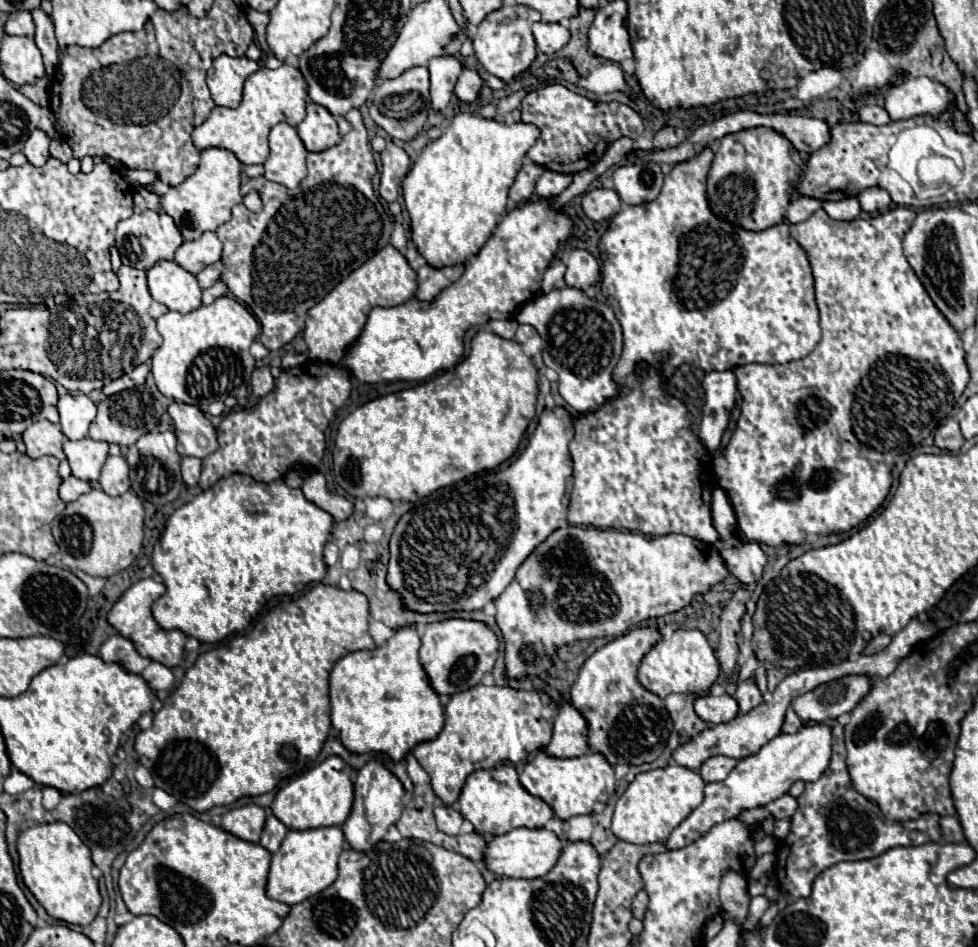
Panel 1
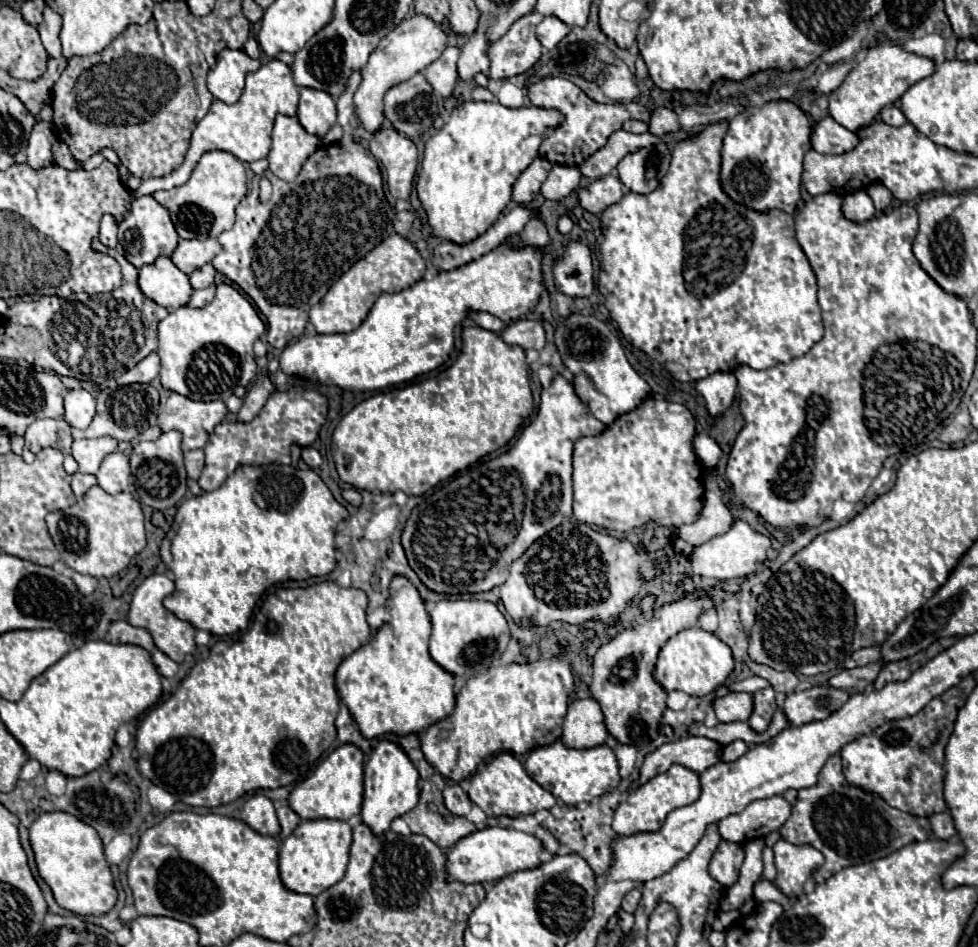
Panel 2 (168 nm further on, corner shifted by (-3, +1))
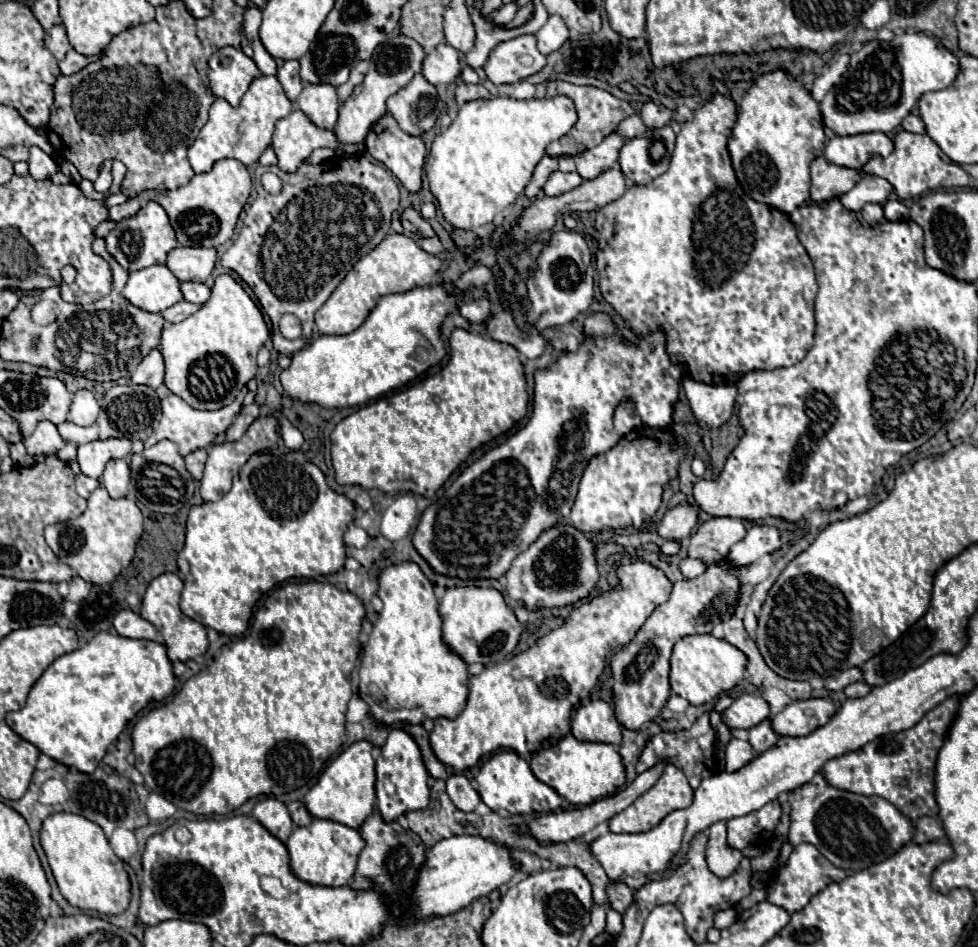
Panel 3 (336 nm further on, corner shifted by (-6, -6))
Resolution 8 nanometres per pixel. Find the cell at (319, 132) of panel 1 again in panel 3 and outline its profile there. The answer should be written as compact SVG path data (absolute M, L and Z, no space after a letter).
M305 84L297 98L297 106L317 126L333 130L339 114L337 92L329 84Z

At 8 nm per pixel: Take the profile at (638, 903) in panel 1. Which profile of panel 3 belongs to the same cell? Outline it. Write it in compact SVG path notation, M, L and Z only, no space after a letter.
M615 882L615 884L607 886L607 898L611 900L613 910L617 910L619 914L623 914L631 906L633 896L635 896L635 892L631 888L627 888L625 884L621 884L621 882Z

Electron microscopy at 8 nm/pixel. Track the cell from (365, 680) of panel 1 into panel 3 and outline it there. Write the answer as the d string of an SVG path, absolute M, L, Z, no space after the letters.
M413 562L389 566L379 576L379 592L383 610L379 620L373 624L373 632L363 648L359 666L359 696L369 704L369 714L377 724L423 724L425 720L437 720L439 716L459 716L467 702L467 664L453 654L441 640L441 616L437 612L437 600L433 584L425 578Z

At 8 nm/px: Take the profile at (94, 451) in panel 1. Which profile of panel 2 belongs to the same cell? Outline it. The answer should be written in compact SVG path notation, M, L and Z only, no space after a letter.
M98 437L98 439L74 439L72 455L80 465L80 473L98 473L102 459L118 449L118 441L114 437Z

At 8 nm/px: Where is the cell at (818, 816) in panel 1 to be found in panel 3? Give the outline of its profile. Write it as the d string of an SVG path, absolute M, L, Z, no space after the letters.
M817 774L809 784L793 790L793 796L789 796L789 804L791 804L791 800L793 800L793 820L791 820L791 828L789 828L789 836L787 836L789 844L799 846L803 842L809 842L827 860L831 860L831 864L835 864L837 868L843 868L843 870L859 872L859 870L869 868L871 864L883 862L883 860L891 858L893 854L897 854L901 850L901 846L911 842L915 836L915 828L913 828L911 820L907 820L891 802L887 802L885 798L879 798L879 796L859 796L853 792L833 788L825 780L823 774Z

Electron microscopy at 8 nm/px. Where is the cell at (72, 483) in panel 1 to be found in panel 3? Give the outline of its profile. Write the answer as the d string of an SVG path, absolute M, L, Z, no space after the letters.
M79 474L79 476L75 478L75 484L77 484L77 494L83 496L83 498L89 498L89 494L99 486L99 480Z

